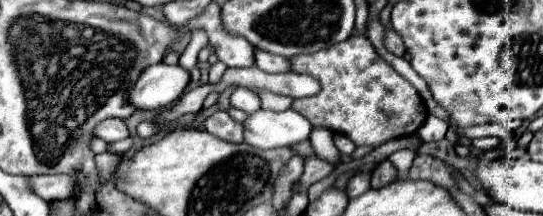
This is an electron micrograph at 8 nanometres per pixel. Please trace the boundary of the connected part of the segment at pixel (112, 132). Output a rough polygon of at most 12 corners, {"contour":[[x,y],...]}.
{"contour":[[104,119],[94,127],[94,137],[106,143],[126,139],[122,119]]}

